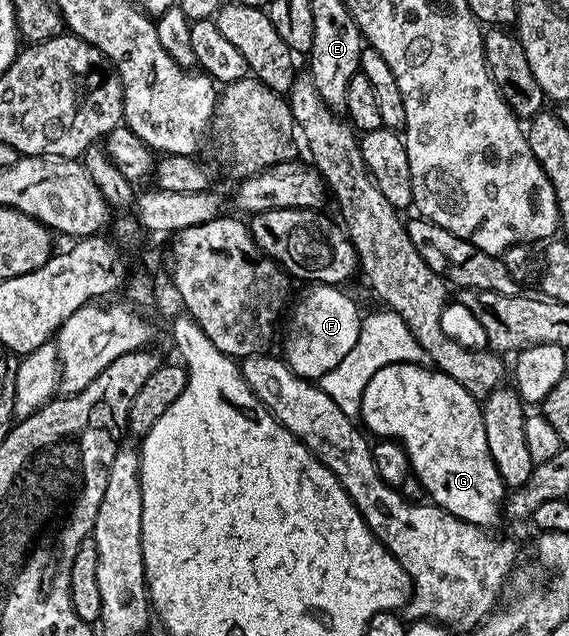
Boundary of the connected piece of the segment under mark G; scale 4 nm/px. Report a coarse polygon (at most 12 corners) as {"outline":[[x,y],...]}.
{"outline":[[430,366],[372,374],[360,420],[435,505],[487,530],[508,489],[479,401]]}

